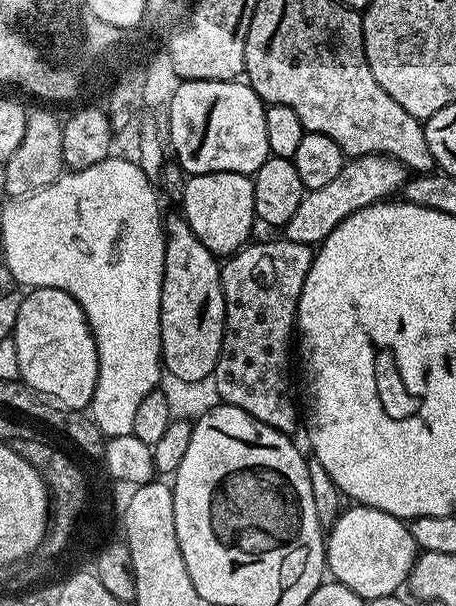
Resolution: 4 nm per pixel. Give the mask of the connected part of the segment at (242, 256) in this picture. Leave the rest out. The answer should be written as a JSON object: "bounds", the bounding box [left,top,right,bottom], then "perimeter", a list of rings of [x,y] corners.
{"bounds":[211,238,315,434],"perimeter":[[[284,238],[269,240],[266,244],[250,242],[232,253],[221,264],[221,285],[225,299],[225,337],[219,362],[211,377],[220,399],[235,406],[251,418],[286,434],[297,428],[297,408],[293,405],[293,380],[289,377],[289,343],[295,340],[297,307],[307,270],[311,270],[315,252],[308,244],[291,242]]]}

